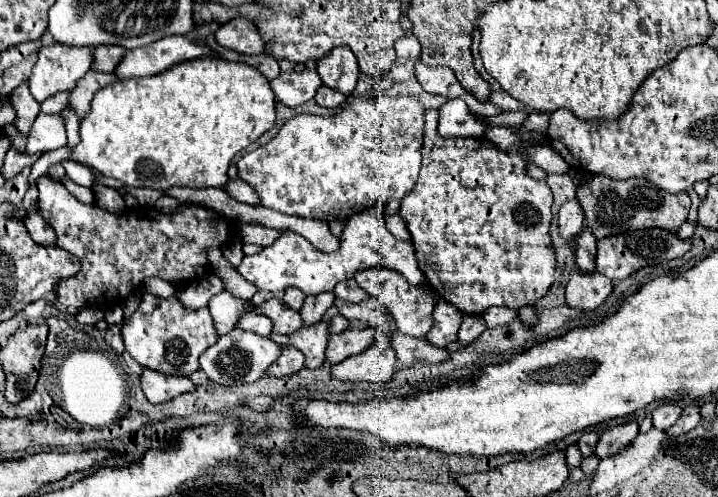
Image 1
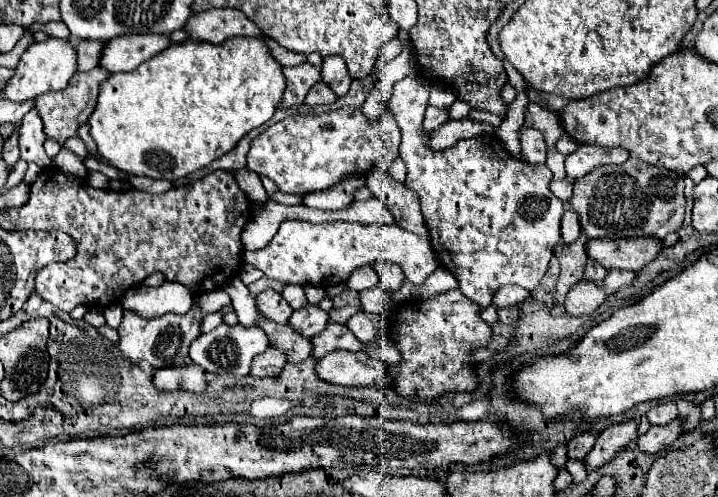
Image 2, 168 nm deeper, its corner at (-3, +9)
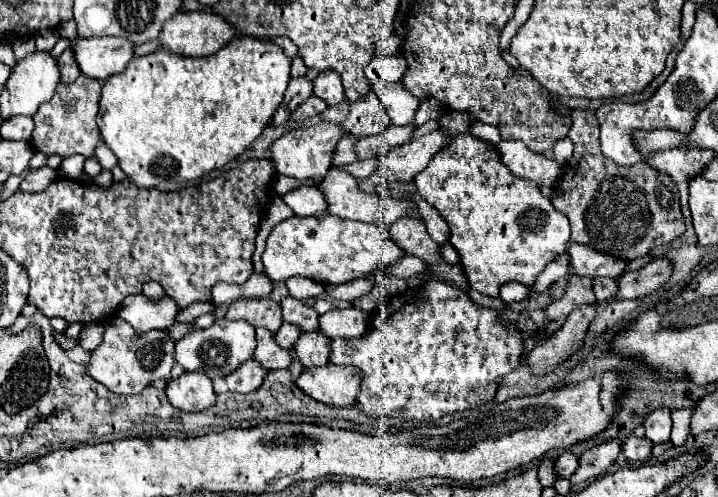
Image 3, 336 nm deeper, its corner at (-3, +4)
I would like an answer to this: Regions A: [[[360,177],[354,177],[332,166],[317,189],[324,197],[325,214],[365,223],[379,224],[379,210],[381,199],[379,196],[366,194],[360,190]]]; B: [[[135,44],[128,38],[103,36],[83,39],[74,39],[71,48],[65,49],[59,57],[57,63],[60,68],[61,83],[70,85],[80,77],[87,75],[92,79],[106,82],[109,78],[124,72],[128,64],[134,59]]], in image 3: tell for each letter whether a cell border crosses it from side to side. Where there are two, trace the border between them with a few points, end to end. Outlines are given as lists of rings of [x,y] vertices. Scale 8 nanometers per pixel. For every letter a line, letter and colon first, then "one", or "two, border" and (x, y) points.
A: one
B: two, border (71, 47), (75, 61), (83, 74)

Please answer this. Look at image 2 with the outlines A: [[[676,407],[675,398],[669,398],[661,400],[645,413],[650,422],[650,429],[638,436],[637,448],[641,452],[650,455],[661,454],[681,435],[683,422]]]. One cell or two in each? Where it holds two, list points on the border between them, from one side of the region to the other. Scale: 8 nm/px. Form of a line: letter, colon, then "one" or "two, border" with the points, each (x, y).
A: two, border (678, 417), (676, 416), (664, 425), (650, 425)

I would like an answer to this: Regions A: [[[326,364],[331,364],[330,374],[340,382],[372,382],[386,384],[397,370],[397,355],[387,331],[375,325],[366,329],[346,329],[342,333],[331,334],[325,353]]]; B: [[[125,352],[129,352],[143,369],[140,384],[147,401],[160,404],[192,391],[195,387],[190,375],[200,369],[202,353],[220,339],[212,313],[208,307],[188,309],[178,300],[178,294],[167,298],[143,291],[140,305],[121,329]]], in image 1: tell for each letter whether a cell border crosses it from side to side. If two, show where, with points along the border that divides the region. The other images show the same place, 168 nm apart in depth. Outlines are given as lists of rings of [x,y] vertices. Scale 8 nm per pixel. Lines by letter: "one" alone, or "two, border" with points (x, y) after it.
A: two, border (379, 329), (372, 341), (363, 350), (331, 366)
B: two, border (144, 368), (157, 370), (164, 374), (186, 375), (189, 377)

